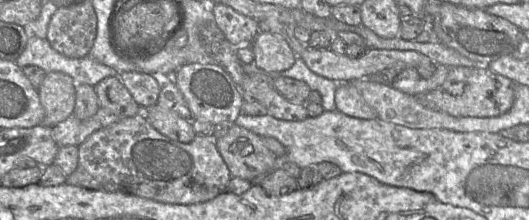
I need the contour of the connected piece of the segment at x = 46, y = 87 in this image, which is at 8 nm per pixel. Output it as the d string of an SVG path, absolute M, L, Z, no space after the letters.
M47 72L38 89L45 116L41 124L54 127L74 112L77 83L62 72Z

